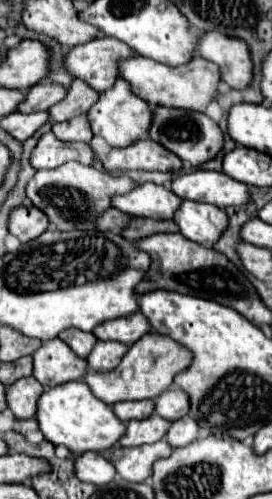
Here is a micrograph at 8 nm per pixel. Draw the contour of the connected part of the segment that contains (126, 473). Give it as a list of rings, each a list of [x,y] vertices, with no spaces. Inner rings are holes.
[[[165,440],[155,444],[137,446],[137,448],[121,448],[113,446],[109,462],[115,466],[117,474],[129,482],[145,482],[151,476],[151,466],[159,458],[167,458],[171,454],[171,446]]]

